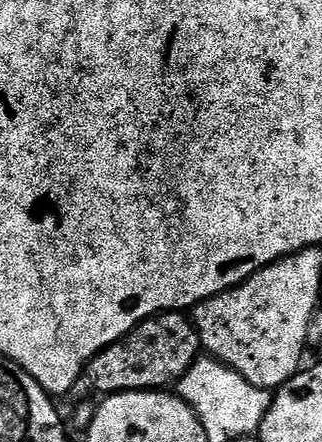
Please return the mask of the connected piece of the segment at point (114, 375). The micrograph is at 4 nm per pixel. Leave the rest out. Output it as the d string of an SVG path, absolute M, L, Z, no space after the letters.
M165 310L162 314L140 322L126 336L110 344L88 362L83 377L100 393L125 394L131 390L163 391L181 378L196 359L201 357L200 337L191 317L179 310Z

